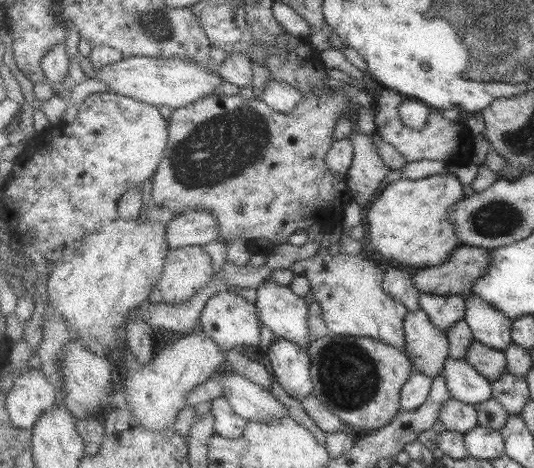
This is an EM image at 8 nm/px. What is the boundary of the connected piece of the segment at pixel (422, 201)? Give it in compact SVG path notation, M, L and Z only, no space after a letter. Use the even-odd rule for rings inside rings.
M445 173L412 181L404 177L385 185L367 211L370 247L386 261L418 269L444 265L454 250L463 246L450 221L450 211L466 199L464 184L456 175Z

